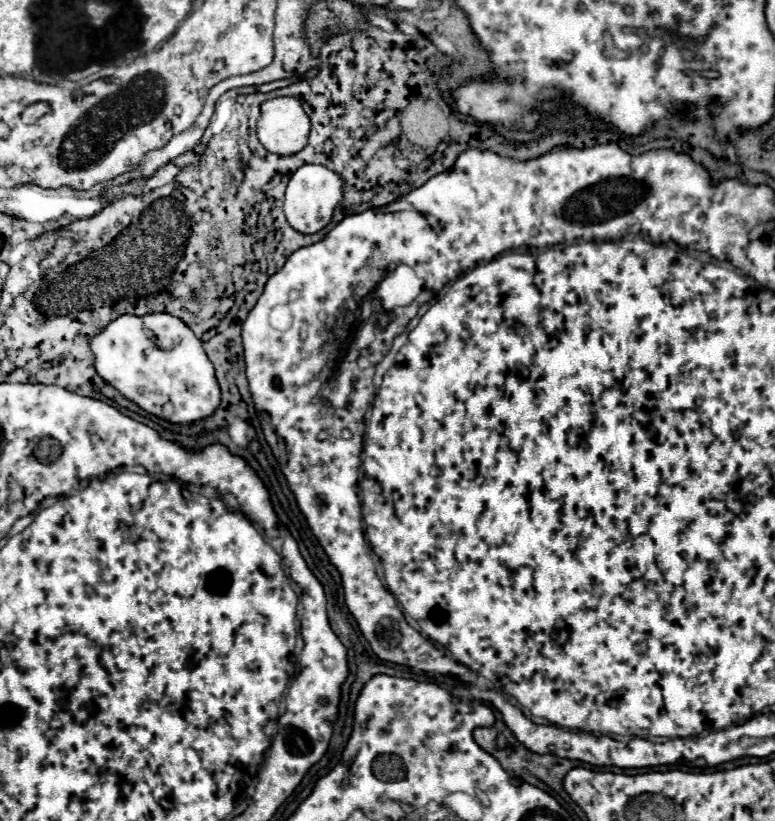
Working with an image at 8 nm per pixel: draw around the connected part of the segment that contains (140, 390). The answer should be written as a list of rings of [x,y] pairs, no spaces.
[[[120,315],[90,339],[90,351],[98,375],[156,417],[190,425],[212,415],[220,405],[220,387],[202,341],[174,315]]]

